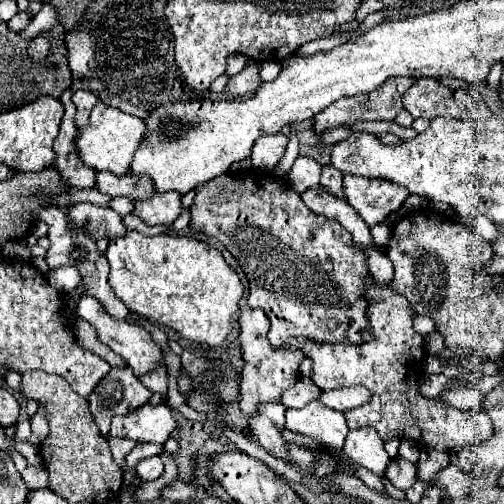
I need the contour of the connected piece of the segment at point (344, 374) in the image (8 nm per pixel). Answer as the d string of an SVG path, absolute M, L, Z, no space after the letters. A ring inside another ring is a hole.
M375 280L369 286L367 296L369 296L369 322L371 322L371 328L373 328L373 334L375 334L373 342L367 342L367 344L361 344L361 346L351 346L351 344L317 344L317 342L293 338L283 348L297 348L313 360L313 382L321 390L335 390L335 388L347 388L347 386L363 386L363 388L371 390L369 402L365 402L363 406L359 406L355 410L345 412L347 426L351 430L361 428L361 426L373 426L383 440L389 440L389 438L407 438L407 440L415 440L415 442L425 440L425 444L429 448L435 448L439 452L449 452L455 446L485 442L491 436L491 420L485 414L463 412L463 410L457 410L457 408L451 408L451 406L443 406L435 398L427 400L427 398L419 396L417 380L421 378L425 350L423 350L423 336L413 330L413 308L411 308L411 304L403 296L397 296L391 290L391 286L383 288Z

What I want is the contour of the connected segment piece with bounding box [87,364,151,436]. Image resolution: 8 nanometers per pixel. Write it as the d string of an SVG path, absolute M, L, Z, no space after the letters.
M125 364L111 368L105 380L97 384L97 388L91 392L87 400L95 424L99 426L101 434L107 436L109 422L115 414L129 414L135 408L147 404L149 398L151 398L149 388L135 380L133 370L129 368L129 364Z

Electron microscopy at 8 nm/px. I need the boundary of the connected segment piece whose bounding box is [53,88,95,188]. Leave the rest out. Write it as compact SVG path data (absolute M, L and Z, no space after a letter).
M67 88L61 94L61 102L65 106L65 116L61 120L59 136L53 144L53 150L57 152L57 160L53 166L61 172L63 180L71 188L93 188L95 186L95 172L93 168L85 168L81 164L81 158L77 156L77 148L73 148L73 136L77 136L79 128L75 124L75 104L71 100L73 88Z

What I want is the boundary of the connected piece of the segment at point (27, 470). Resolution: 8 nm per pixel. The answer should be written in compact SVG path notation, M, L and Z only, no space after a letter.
M17 450L11 452L11 456L13 456L13 462L15 462L19 474L25 478L25 484L27 484L31 490L37 490L37 488L49 488L49 484L47 484L49 478L47 478L45 468L29 466L27 460L25 460Z

